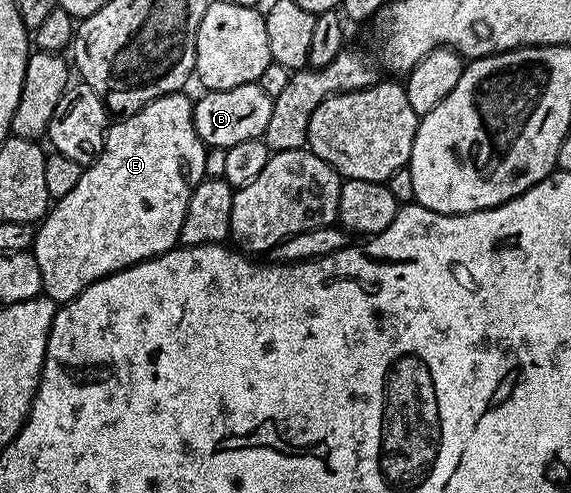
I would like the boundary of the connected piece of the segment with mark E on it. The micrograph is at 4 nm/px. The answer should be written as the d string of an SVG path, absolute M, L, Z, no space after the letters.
M179 92L169 94L163 98L157 98L134 114L119 117L115 121L118 123L115 126L113 123L107 129L106 146L102 149L102 155L83 169L76 188L72 188L72 192L68 192L68 196L57 199L50 209L46 211L46 217L37 223L34 231L32 253L42 273L41 293L45 297L52 299L54 303L70 302L76 296L80 296L80 292L84 292L84 288L88 288L96 280L106 278L110 274L115 274L121 270L127 270L138 262L147 262L150 258L159 258L161 254L167 254L168 251L175 249L179 245L178 237L180 236L180 228L184 224L184 212L188 212L188 200L192 200L192 192L206 177L204 160L208 149L206 143L200 140L200 136L194 127L194 102L191 99L186 99L184 95L185 93Z

